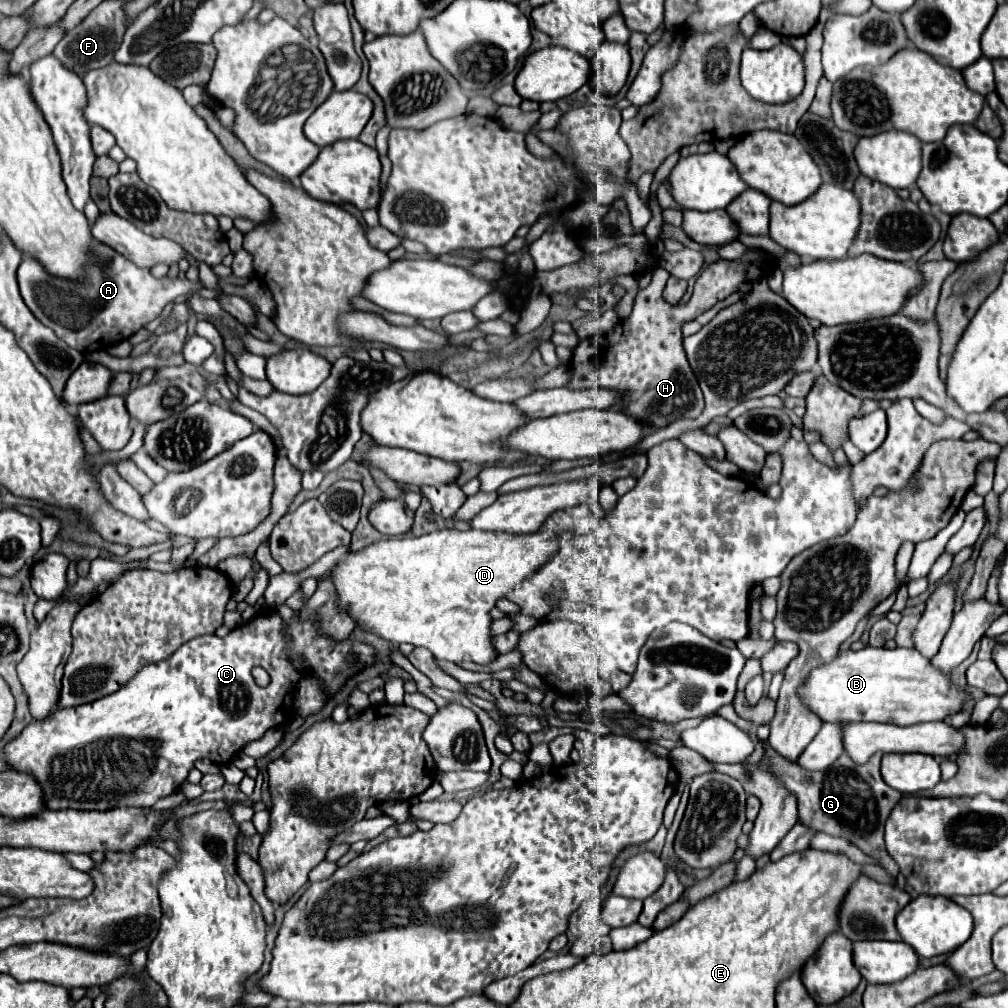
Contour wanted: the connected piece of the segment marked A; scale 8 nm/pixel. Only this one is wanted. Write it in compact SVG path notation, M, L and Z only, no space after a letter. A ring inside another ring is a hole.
M94 242L90 244L82 270L82 280L64 280L48 274L36 258L24 256L16 274L22 300L30 312L78 352L112 348L158 318L168 302L174 302L178 296L190 294L192 290L204 288L200 280L190 282L180 276L156 278L148 268L140 268L130 260L124 260L124 256L116 250L100 242L96 242L96 250Z

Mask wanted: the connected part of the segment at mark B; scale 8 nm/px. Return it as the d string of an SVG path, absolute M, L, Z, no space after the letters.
M866 646L862 650L840 650L838 656L832 662L826 662L818 668L814 668L806 680L802 680L798 684L798 696L804 702L806 708L810 708L814 714L820 716L822 722L884 722L884 724L898 724L898 726L910 726L910 724L920 724L920 722L930 722L930 720L946 720L950 714L956 714L960 710L960 706L966 702L964 700L964 690L956 690L950 684L950 678L944 676L940 670L936 670L928 658L924 658L916 648L874 648L874 646Z

